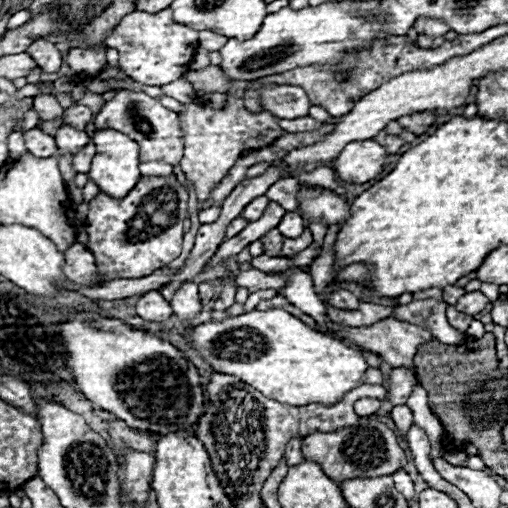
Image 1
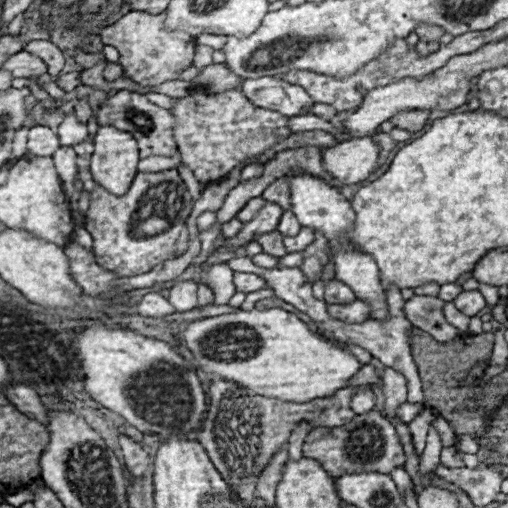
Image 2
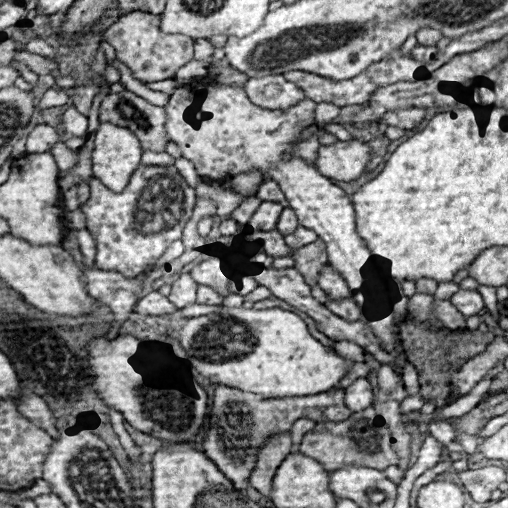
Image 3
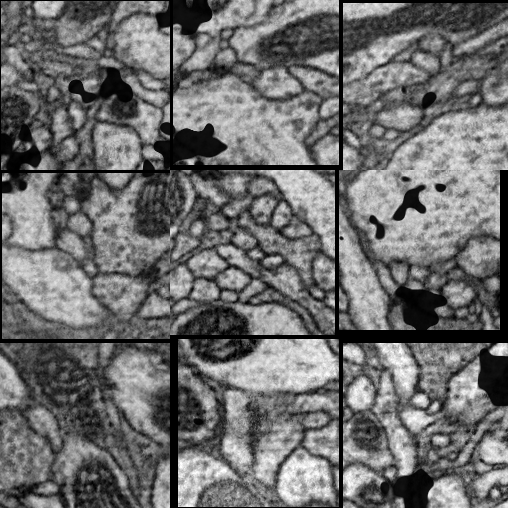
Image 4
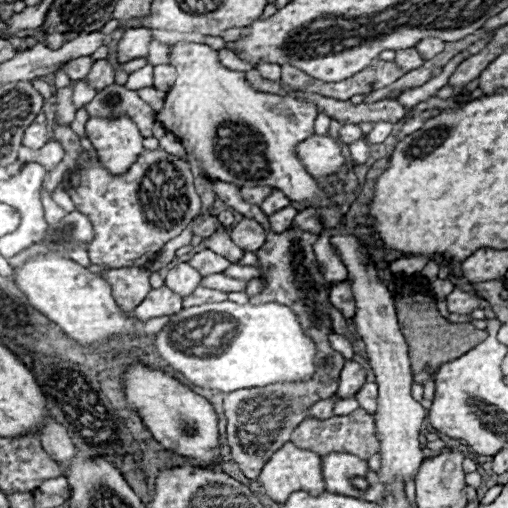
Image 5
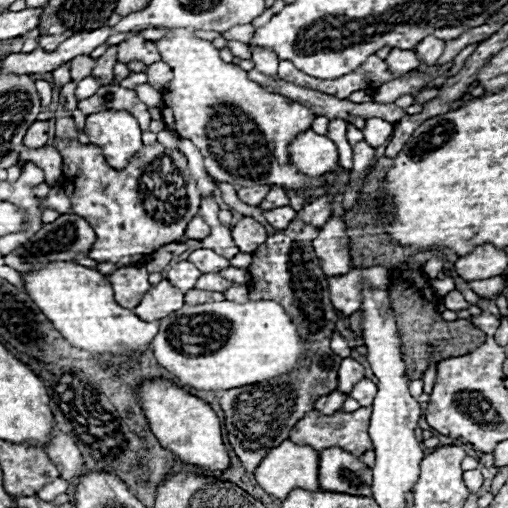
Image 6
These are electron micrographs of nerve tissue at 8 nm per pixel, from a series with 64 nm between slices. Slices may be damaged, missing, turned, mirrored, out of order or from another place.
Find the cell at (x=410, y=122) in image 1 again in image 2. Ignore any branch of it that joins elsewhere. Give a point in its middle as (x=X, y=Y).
(x=412, y=121)

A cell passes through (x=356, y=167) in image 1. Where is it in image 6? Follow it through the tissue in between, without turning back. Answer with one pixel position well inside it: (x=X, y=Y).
(x=312, y=155)

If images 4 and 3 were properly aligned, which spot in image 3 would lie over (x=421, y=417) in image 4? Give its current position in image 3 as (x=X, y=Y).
(x=417, y=413)

